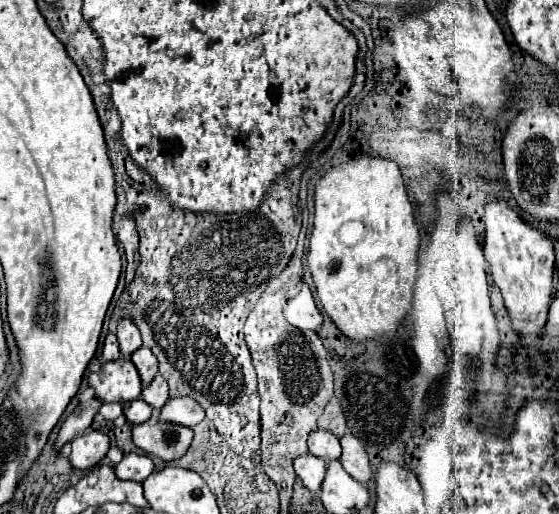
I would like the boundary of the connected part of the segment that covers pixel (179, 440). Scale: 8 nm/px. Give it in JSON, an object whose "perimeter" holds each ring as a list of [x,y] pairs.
{"perimeter":[[[145,422],[133,426],[133,442],[147,454],[159,456],[165,462],[179,460],[193,440],[193,430],[179,424]]]}

